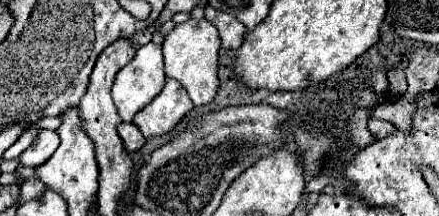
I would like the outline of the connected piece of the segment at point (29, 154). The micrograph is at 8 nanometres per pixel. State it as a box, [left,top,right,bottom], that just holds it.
[19,131,59,169]

